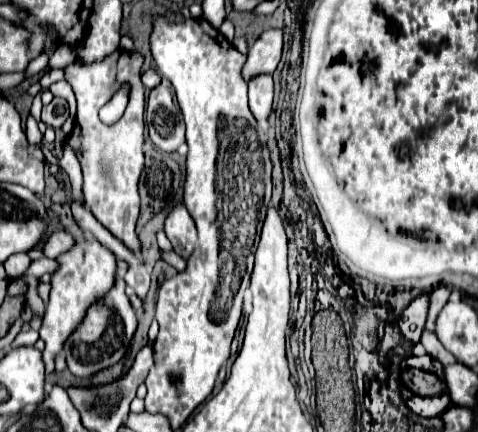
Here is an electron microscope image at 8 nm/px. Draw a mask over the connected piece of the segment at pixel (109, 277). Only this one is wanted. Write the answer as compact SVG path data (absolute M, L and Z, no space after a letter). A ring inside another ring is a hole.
M98 241L76 243L74 251L68 251L68 255L60 255L58 261L60 261L60 269L52 275L50 301L46 305L46 315L40 327L40 339L46 343L44 363L48 373L54 371L54 359L62 353L66 339L84 321L88 309L100 299L104 299L104 295L116 283L116 257Z

